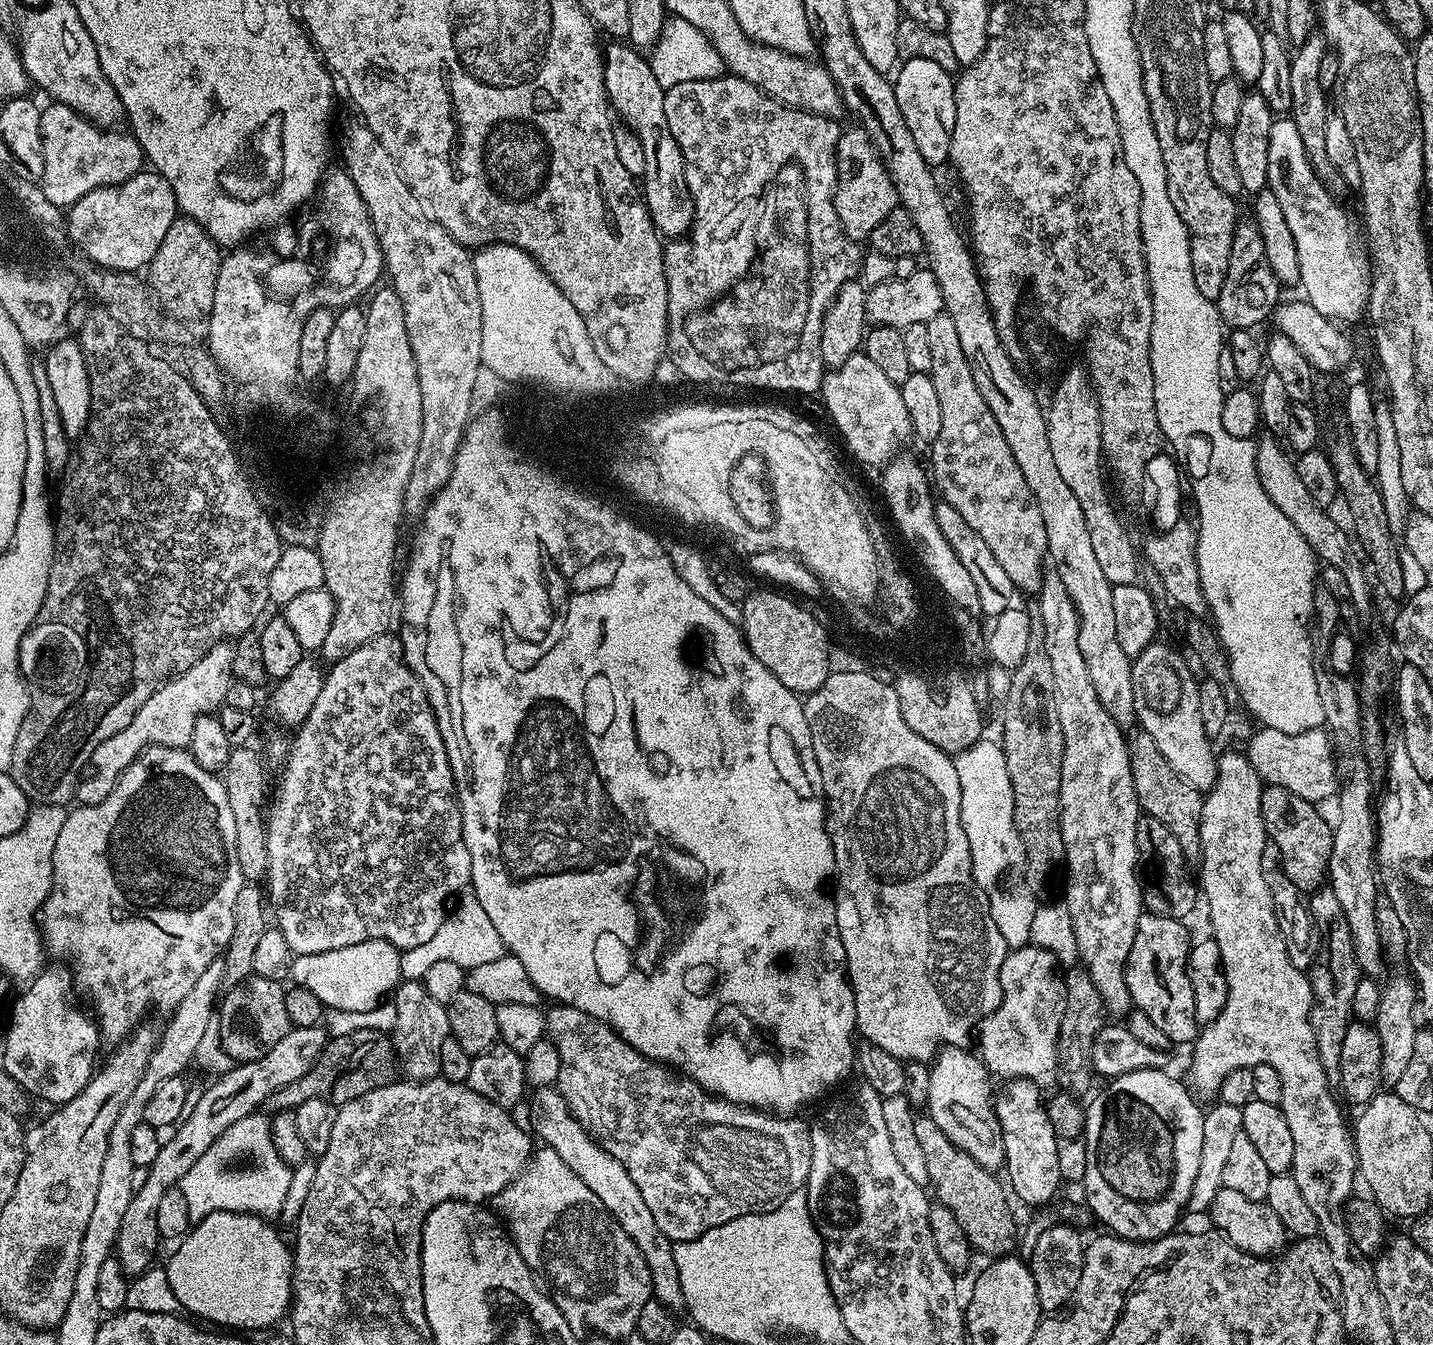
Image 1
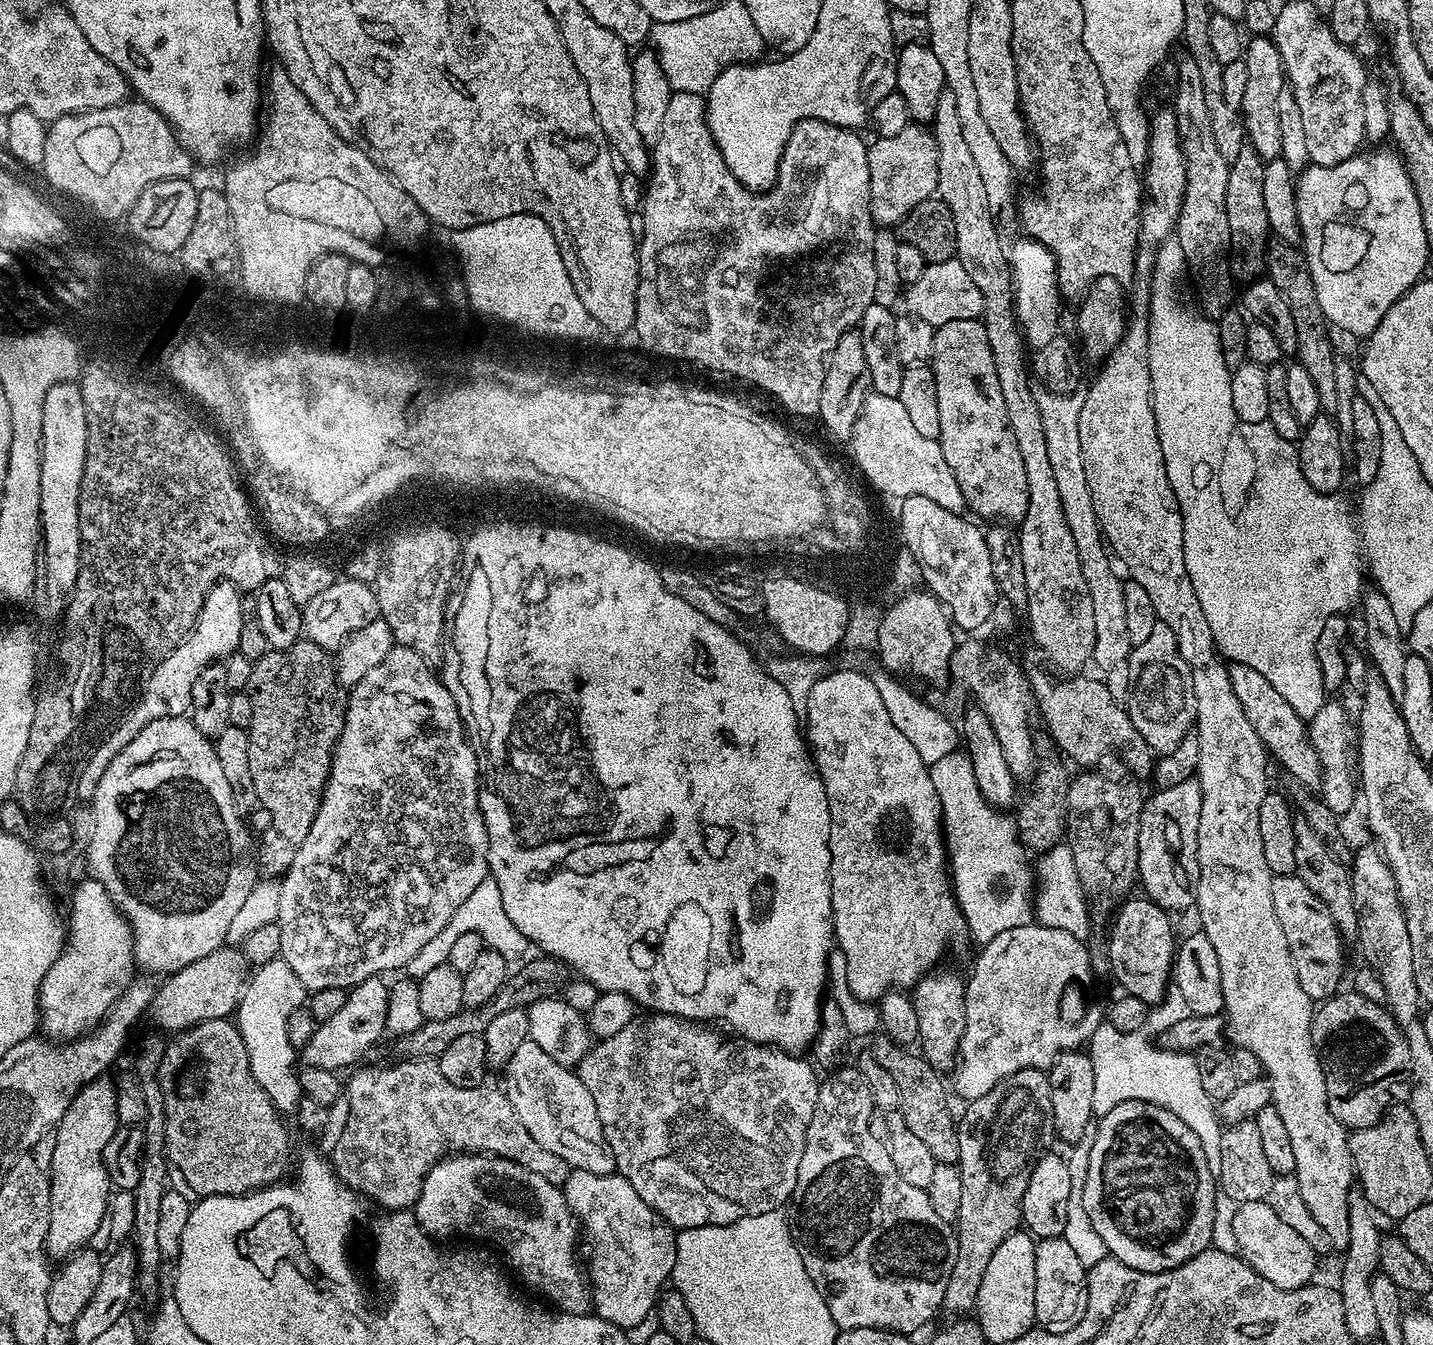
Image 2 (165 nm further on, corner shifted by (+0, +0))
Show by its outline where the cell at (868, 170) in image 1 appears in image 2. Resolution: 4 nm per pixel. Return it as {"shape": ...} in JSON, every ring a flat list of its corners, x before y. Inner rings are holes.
{"shape":[[909,122,906,130,899,134,877,135,875,139,868,144,872,218,877,225,896,226,918,202,926,202,937,195,939,148,931,131,916,122]]}

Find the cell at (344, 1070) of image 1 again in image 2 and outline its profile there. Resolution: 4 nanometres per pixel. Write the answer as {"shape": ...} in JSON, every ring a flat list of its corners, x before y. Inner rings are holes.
{"shape":[[541,955,540,960,536,959,529,959,523,966,517,967,509,975,507,984,501,986,498,994,494,994,494,998,490,998,490,1002,477,1008,463,1007,460,1011,450,1014,450,1018,445,1020,424,1020,413,1033,406,1033,399,1037,395,1041,397,1057,409,1060,439,1058,442,1050,446,1050,446,1046,450,1046,457,1038,462,1038,465,1034,483,1036,486,1026,490,1026,491,1020,498,1018,498,1014,503,1014,505,1010,524,1008,533,1004,535,1000,541,1000,543,996,556,996,566,983,566,976,564,976,566,966,561,960,553,960,551,956]]}

